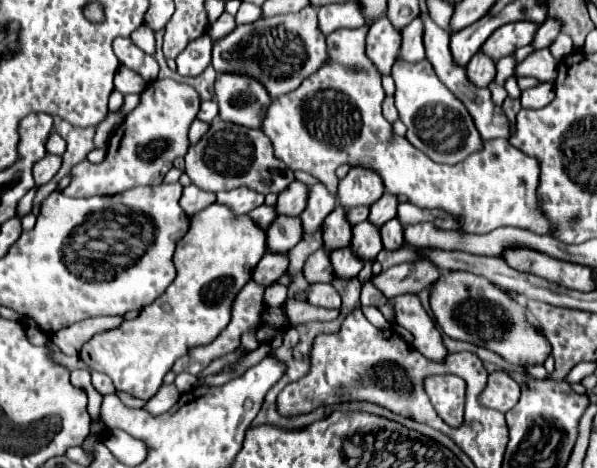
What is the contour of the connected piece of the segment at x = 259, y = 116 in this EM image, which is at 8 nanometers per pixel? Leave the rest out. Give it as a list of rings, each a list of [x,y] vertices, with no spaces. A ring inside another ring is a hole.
[[[219,75],[215,81],[215,99],[223,121],[257,129],[271,105],[271,97],[257,81],[243,75]]]

